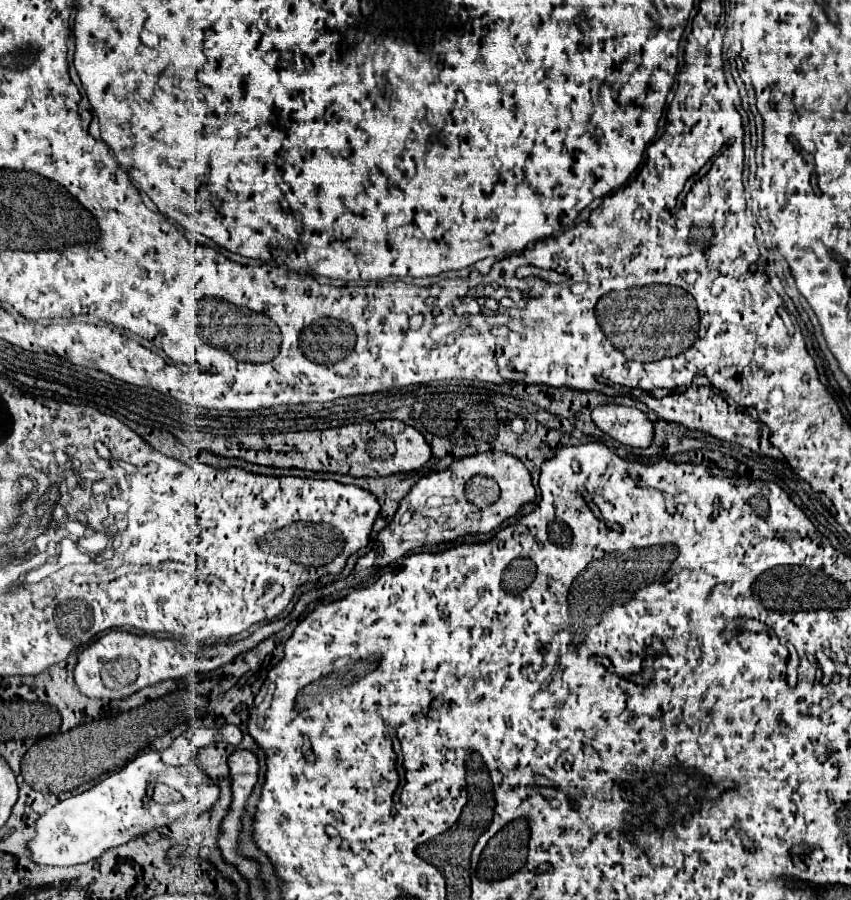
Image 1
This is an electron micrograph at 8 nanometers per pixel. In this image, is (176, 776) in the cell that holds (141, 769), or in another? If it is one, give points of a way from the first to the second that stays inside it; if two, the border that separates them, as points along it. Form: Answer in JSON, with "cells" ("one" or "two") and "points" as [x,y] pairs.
{"cells":"one","points":[[159,767]]}

